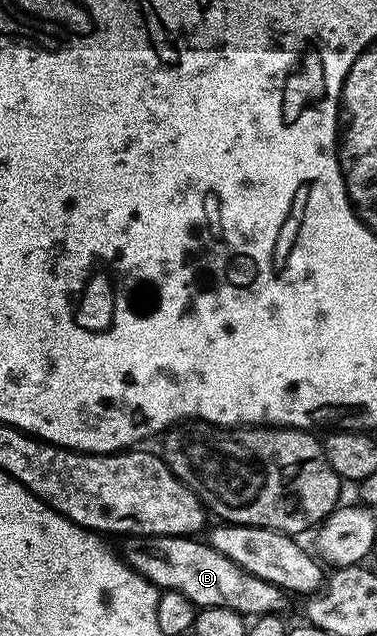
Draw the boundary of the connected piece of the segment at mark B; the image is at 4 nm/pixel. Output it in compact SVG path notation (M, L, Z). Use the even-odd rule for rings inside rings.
M131 537L120 549L120 556L126 564L132 566L144 579L148 579L159 590L173 591L184 595L196 607L207 609L208 607L228 607L232 611L241 613L247 618L278 615L286 605L288 594L285 589L276 587L248 571L244 571L232 559L220 555L205 540L194 537Z

